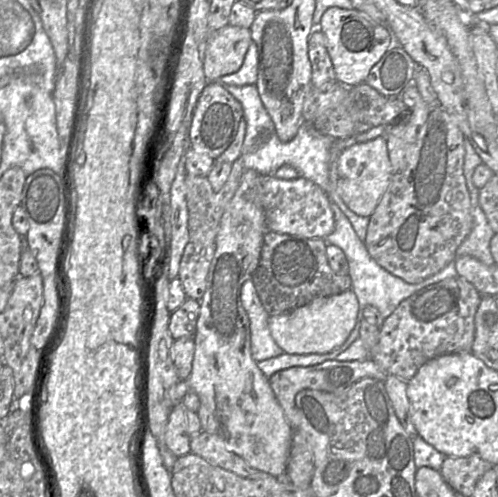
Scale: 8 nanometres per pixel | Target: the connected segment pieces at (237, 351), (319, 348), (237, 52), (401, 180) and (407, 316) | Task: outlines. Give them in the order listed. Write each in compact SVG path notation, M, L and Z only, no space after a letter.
M244 170L239 187L221 217L214 241L215 253L207 276L206 291L199 301L200 313L194 334L192 372L185 381L188 389L198 395L200 404L205 404L214 414L219 422L218 435L223 438L229 450L242 457L250 467L276 478L284 478L291 449L292 428L270 387L268 378L252 358L249 318L241 301L241 287L251 278L258 266L264 234L268 231L261 207L245 198L246 191L257 184L258 175L261 174L255 170Z
M352 289L338 295L316 297L288 313L269 316L276 344L288 354L326 354L340 347L355 327L359 304Z
M226 25L212 32L205 51L204 74L208 82L237 72L252 43L250 28Z
M438 105L431 107L413 143L393 135L385 138L390 161L389 186L369 217L364 243L369 255L380 267L409 284L417 284L455 260L458 247L472 229L471 202L463 173L465 136L448 112Z
M461 277L426 286L403 300L379 328L376 345L368 358L387 374L409 381L429 360L445 354L471 352L474 341L474 317L482 296Z

